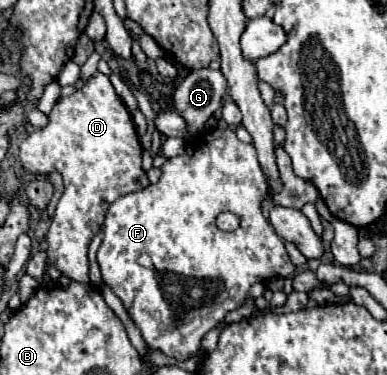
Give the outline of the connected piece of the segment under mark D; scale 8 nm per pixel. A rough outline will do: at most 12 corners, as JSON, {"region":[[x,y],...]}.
{"region":[[106,74],[60,96],[20,146],[60,172],[48,260],[88,280],[88,246],[146,188],[142,144]]}

